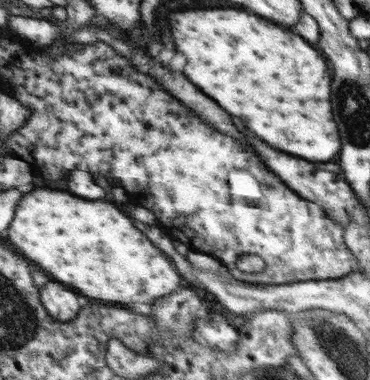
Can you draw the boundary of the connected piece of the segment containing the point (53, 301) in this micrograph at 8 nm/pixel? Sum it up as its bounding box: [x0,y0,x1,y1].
[43,282,81,322]

